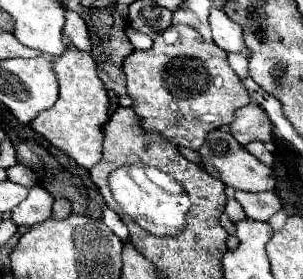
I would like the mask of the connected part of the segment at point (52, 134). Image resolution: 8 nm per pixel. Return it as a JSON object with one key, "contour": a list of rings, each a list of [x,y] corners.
{"contour":[[[65,49],[65,53],[55,61],[53,71],[57,71],[59,79],[59,99],[57,103],[41,111],[33,121],[31,127],[43,135],[51,145],[65,151],[71,159],[75,159],[79,165],[91,169],[103,153],[103,133],[101,125],[109,119],[109,95],[97,77],[95,61],[87,57],[85,51],[79,49]]]}

